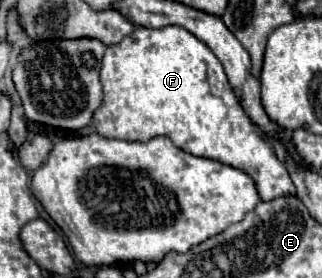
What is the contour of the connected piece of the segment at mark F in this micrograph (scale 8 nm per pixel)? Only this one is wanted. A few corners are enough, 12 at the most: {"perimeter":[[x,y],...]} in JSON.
{"perimeter":[[186,28],[106,48],[100,136],[168,136],[294,194],[222,64]]}

